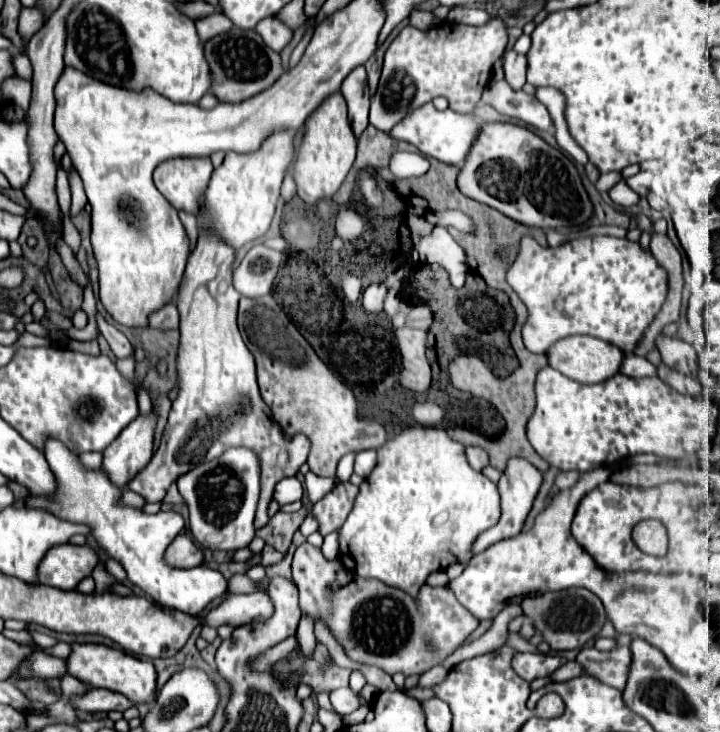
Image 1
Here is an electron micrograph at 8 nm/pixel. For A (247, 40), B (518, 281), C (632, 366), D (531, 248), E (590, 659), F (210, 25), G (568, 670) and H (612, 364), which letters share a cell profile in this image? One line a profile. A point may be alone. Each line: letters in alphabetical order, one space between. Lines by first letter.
A
B D
C
E
F
G
H

